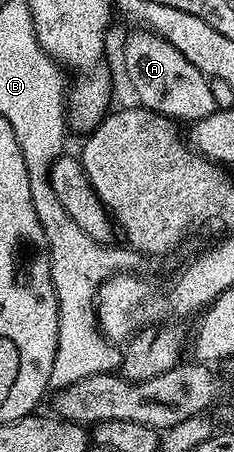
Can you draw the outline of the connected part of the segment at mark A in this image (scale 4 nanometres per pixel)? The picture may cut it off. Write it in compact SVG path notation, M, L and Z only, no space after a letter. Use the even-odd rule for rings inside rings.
M143 30L129 33L124 40L124 72L133 94L140 99L137 100L139 107L169 116L177 122L202 120L217 109L209 79L201 74L198 66L186 62L186 57L161 36Z

